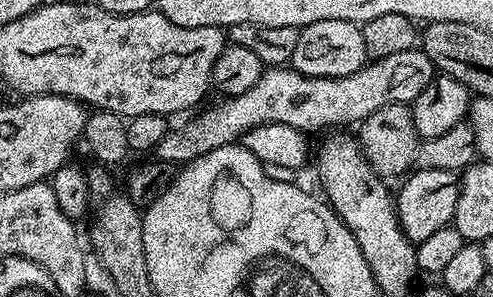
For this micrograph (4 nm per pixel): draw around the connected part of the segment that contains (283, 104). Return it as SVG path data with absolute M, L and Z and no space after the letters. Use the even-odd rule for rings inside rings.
M419 47L365 63L364 67L354 70L354 74L346 74L342 78L314 78L298 74L290 66L268 66L258 82L254 82L254 86L246 90L246 94L221 99L221 104L216 104L205 112L197 111L193 120L188 120L177 128L176 125L169 127L166 138L158 142L154 156L162 164L191 164L194 158L218 146L237 143L244 133L262 124L294 126L305 134L313 134L318 128L332 130L337 126L348 126L344 124L356 126L367 116L374 114L374 110L382 110L382 106L411 105L418 94L422 94L422 90L430 86L435 75L436 67Z

